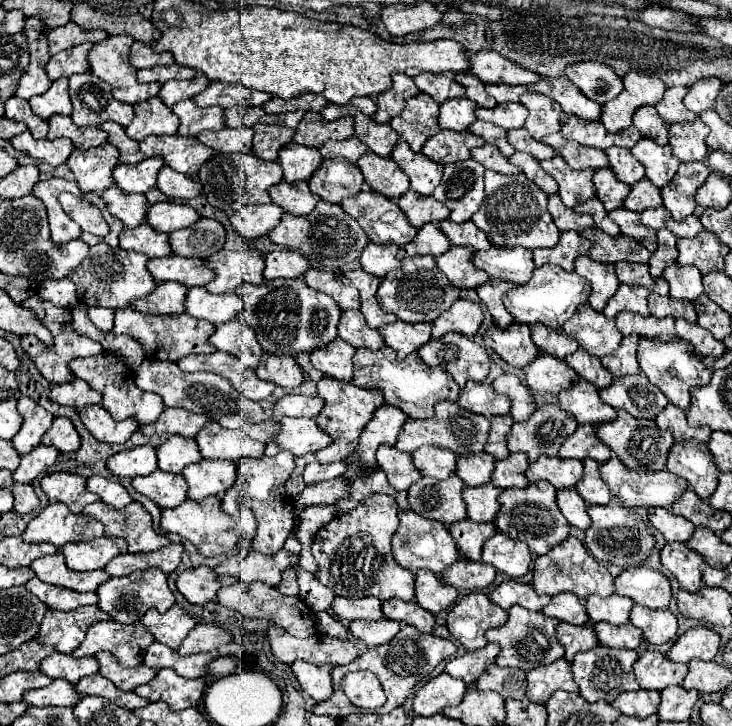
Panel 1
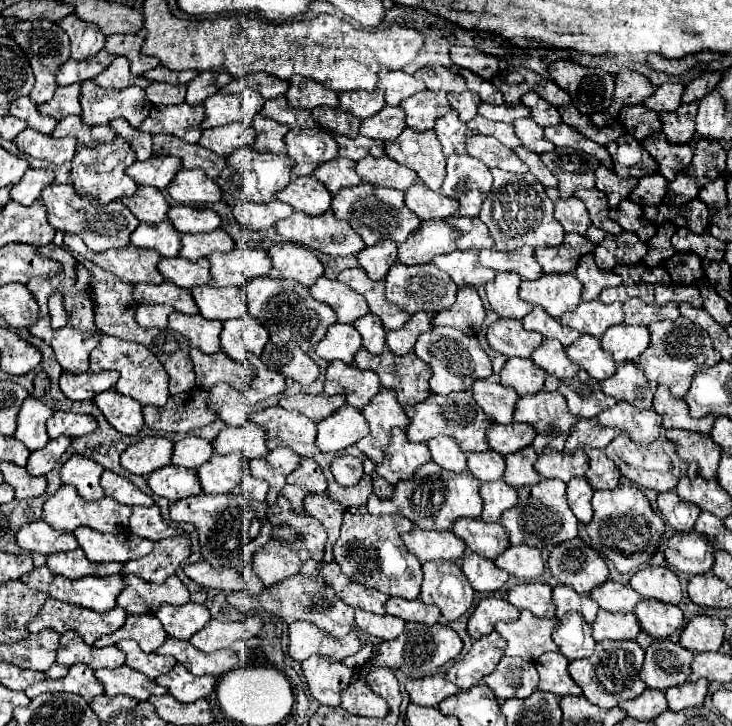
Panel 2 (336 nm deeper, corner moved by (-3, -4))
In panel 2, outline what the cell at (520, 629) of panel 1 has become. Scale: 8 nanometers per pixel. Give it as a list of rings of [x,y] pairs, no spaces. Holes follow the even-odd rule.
[[[521,611],[517,621],[511,623],[501,621],[495,625],[495,631],[507,641],[505,655],[537,661],[547,651],[559,651],[551,637],[555,625],[557,625],[555,617],[539,619],[529,611]]]

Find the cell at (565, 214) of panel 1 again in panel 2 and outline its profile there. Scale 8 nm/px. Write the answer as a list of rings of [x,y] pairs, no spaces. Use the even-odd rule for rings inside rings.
[[[547,189],[547,195],[555,203],[555,219],[563,225],[565,233],[585,235],[587,229],[591,227],[587,207],[583,207],[583,203],[579,203],[579,199],[575,199],[575,197],[561,199],[557,189]]]

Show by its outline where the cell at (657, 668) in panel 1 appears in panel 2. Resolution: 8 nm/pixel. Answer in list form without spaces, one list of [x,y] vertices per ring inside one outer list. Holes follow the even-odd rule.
[[[653,641],[645,651],[641,679],[647,683],[647,687],[659,691],[681,685],[691,673],[691,659],[693,653],[683,649],[679,643]]]

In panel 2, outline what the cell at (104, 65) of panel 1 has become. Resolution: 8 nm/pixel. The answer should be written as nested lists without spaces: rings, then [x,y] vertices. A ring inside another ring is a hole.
[[[117,57],[103,73],[99,73],[95,77],[95,83],[103,89],[125,89],[131,85],[139,85],[139,87],[147,87],[151,81],[145,77],[135,77],[129,71],[129,61],[123,57]]]

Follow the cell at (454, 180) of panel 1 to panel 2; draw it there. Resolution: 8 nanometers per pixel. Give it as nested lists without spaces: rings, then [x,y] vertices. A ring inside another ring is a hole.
[[[471,155],[447,157],[447,177],[441,185],[441,193],[459,201],[461,217],[477,217],[485,197],[491,191],[489,169]]]

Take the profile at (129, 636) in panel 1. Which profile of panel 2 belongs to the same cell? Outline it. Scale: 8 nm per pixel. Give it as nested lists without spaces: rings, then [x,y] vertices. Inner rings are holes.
[[[127,615],[125,625],[115,633],[103,635],[99,641],[95,641],[95,647],[117,645],[121,639],[133,639],[145,653],[153,653],[165,643],[167,633],[155,615]]]

